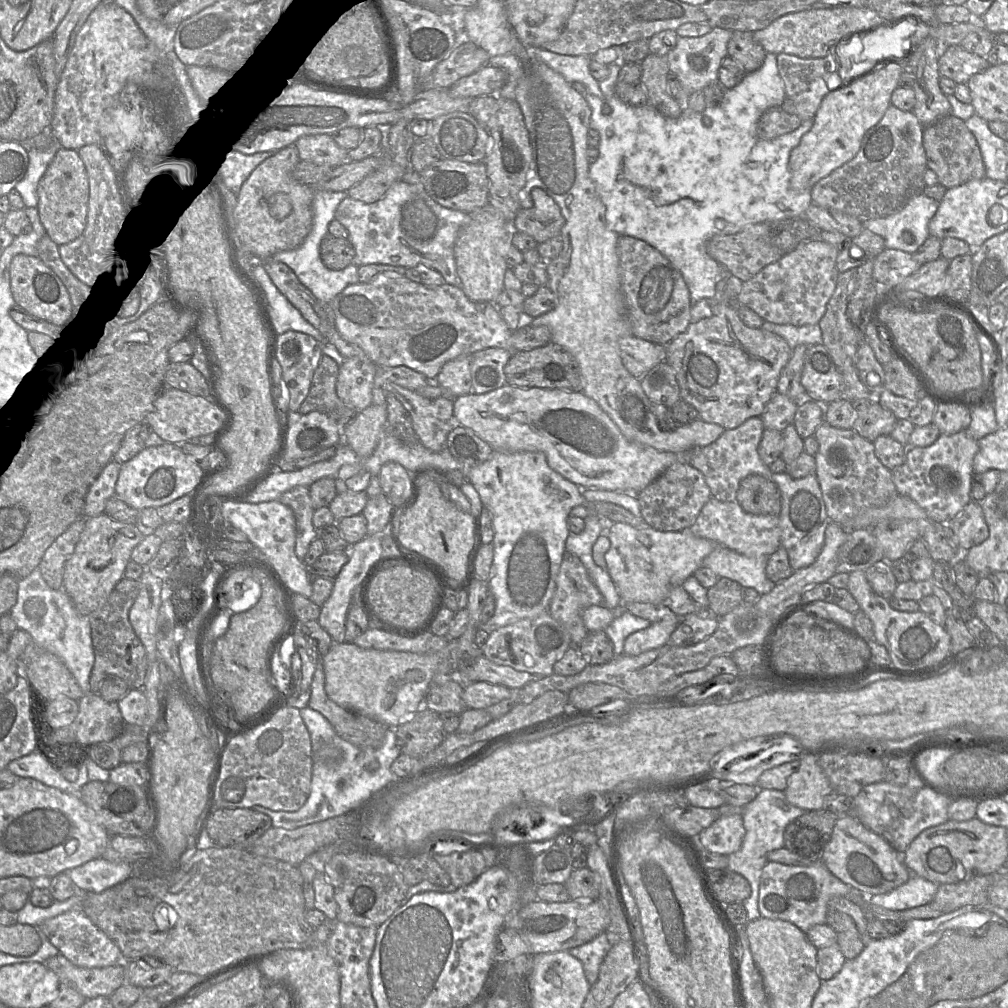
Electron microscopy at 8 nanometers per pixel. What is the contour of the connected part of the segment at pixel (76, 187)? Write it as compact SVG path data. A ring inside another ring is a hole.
M58 149L38 183L37 194L40 221L46 234L56 244L69 243L83 233L87 223L90 190L85 164L77 150Z

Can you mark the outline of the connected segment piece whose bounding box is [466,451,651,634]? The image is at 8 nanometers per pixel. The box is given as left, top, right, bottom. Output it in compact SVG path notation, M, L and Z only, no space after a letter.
M493 451L488 460L467 469L466 479L490 511L494 525L494 560L488 588L496 599L496 609L494 615L481 624L481 629L489 634L500 627L548 611L566 551L570 533L568 518L572 508L585 506L592 513L614 522L632 524L636 528L651 527L643 517L637 517L616 504L588 502L579 486L549 467L542 452Z

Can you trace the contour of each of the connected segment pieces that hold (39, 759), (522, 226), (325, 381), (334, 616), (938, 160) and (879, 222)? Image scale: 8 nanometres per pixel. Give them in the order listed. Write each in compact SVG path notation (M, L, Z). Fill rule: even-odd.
M38 749L11 761L7 765L7 769L20 778L32 778L63 792L79 794L82 787L89 782L85 757L71 753L69 756L74 757L72 764L79 766L79 776L75 782L65 780L59 769L56 768L57 763L52 763Z
M540 188L532 189L531 198L533 207L519 210L513 230L531 236L537 243L559 236L565 222L559 206Z
M323 354L314 371L308 395L298 409L299 414L322 412L342 429L352 420L357 411L347 406L336 393L338 373L337 362Z
M367 535L353 546L347 546L344 552L348 555L348 562L342 567L337 577L333 580L333 590L326 602L320 607L318 623L332 637L334 642L345 642L345 621L348 610L352 605L354 590L357 592L373 566L386 555L382 555L382 535Z
M952 114L924 127L923 147L927 168L935 172L939 183L946 189L986 177L985 165L975 136L967 128L964 120Z
M923 193L913 196L898 213L885 218L868 220L863 227L881 236L886 249L901 250L913 254L930 236L928 224L935 215L939 202ZM905 232L910 232L914 240L906 243Z

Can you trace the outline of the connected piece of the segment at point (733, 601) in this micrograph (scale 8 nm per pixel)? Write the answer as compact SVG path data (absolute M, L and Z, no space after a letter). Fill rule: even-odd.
M720 577L707 591L709 608L722 617L743 602L743 587L736 581Z

